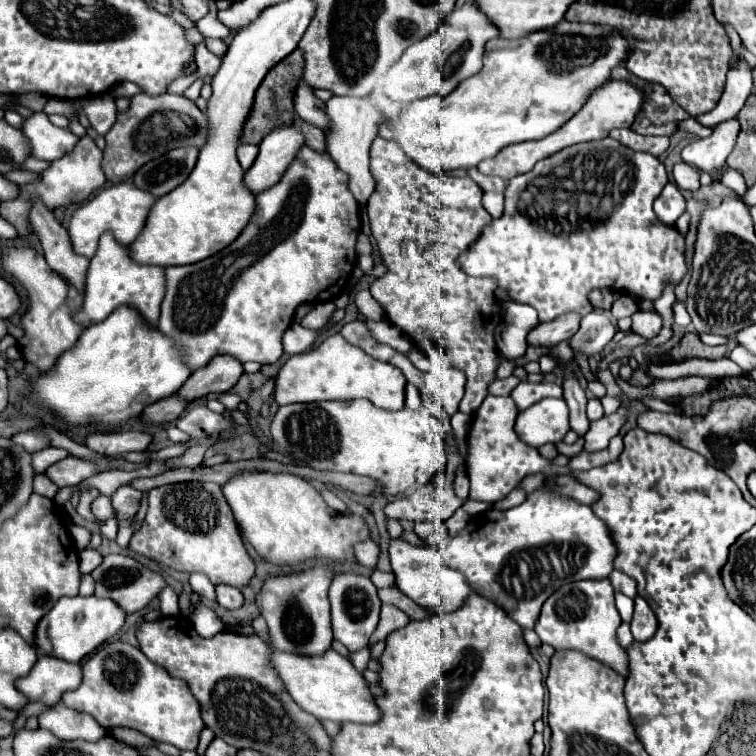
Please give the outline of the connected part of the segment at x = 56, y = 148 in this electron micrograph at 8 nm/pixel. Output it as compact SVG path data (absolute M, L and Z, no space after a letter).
M36 112L30 118L26 118L22 132L30 140L32 156L36 156L40 160L48 160L48 162L58 160L64 154L72 152L80 140L68 128L54 126L48 120L48 116L42 112Z

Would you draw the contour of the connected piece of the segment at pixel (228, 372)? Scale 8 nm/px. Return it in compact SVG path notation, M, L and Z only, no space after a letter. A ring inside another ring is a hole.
M216 356L208 366L192 372L190 378L176 390L176 396L186 396L194 402L208 394L228 392L244 374L242 364L232 356Z

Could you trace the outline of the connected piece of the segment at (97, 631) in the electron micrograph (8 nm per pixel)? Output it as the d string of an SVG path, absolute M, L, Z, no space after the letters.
M96 596L60 598L54 604L54 608L38 622L34 634L34 648L46 656L54 656L66 662L80 662L84 656L94 652L94 648L112 638L122 628L124 618L126 612L108 598Z

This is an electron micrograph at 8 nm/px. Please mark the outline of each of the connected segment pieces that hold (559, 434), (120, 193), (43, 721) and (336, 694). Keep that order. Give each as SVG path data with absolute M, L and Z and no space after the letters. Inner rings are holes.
M546 398L522 410L516 420L516 434L530 446L560 442L570 430L569 409L563 398Z
M120 182L120 184L112 184L108 188L102 188L92 200L86 200L82 206L78 206L70 218L68 236L70 236L74 252L80 256L92 258L96 252L96 246L98 246L98 238L104 232L112 232L112 236L116 238L118 244L128 246L140 234L154 200L156 198L152 194L148 194L146 190L134 188L134 184L130 184L130 182Z
M62 702L50 706L48 710L44 710L38 716L40 728L50 730L52 734L56 734L62 740L90 740L96 742L98 738L102 738L106 734L106 730L88 714L84 712L76 712L66 708Z
M332 648L322 656L298 656L290 652L274 652L272 668L278 672L284 682L286 692L294 698L294 702L316 716L318 720L334 720L334 722L358 722L372 724L380 718L380 712L374 704L374 696L370 694L366 680L362 674L350 664L348 658L340 656Z

